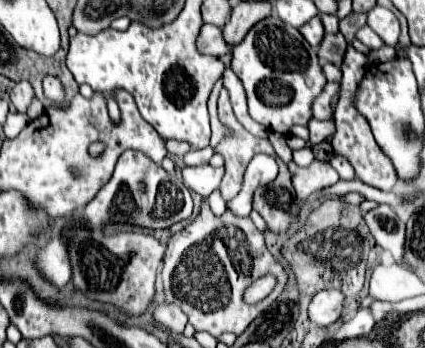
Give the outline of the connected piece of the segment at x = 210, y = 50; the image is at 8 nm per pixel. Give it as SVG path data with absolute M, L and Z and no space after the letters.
M203 24L201 32L197 36L197 50L201 54L211 54L211 56L223 56L231 52L231 46L225 44L221 36L221 28L213 24Z

